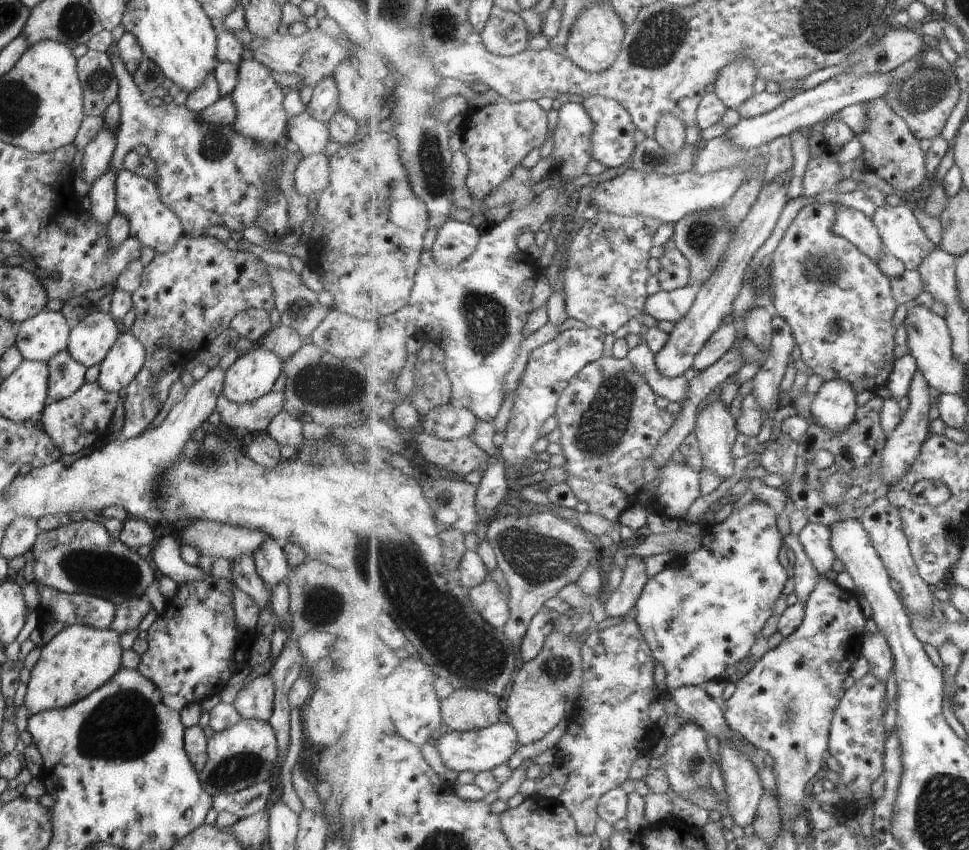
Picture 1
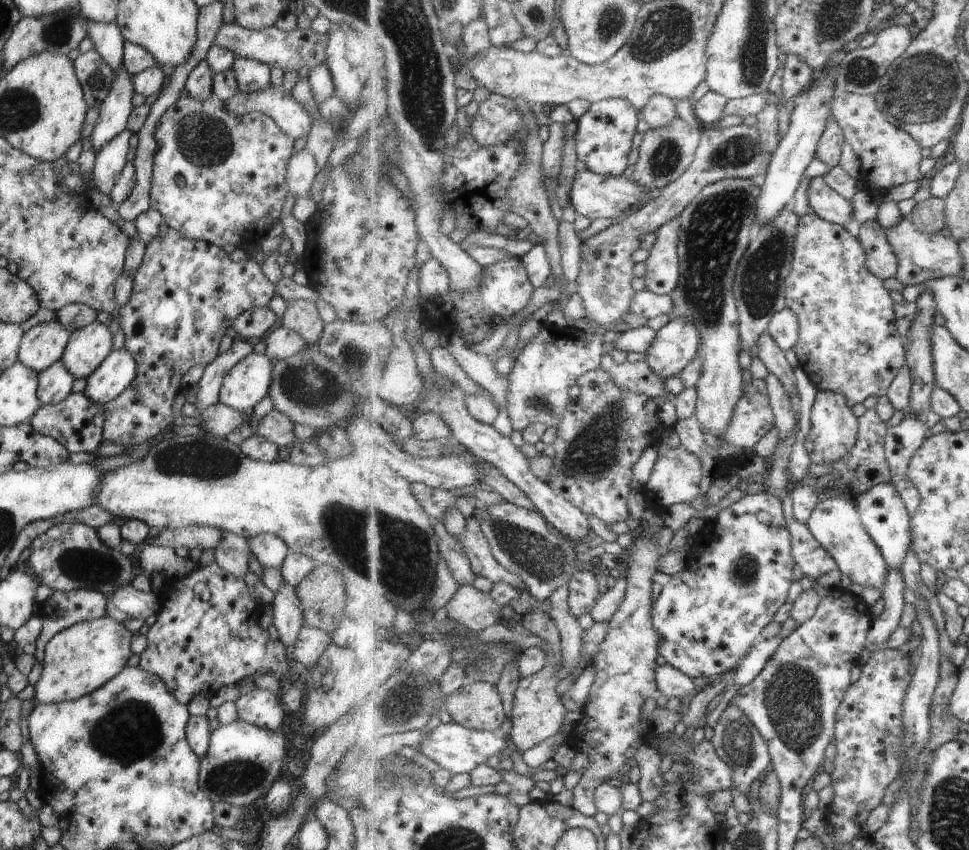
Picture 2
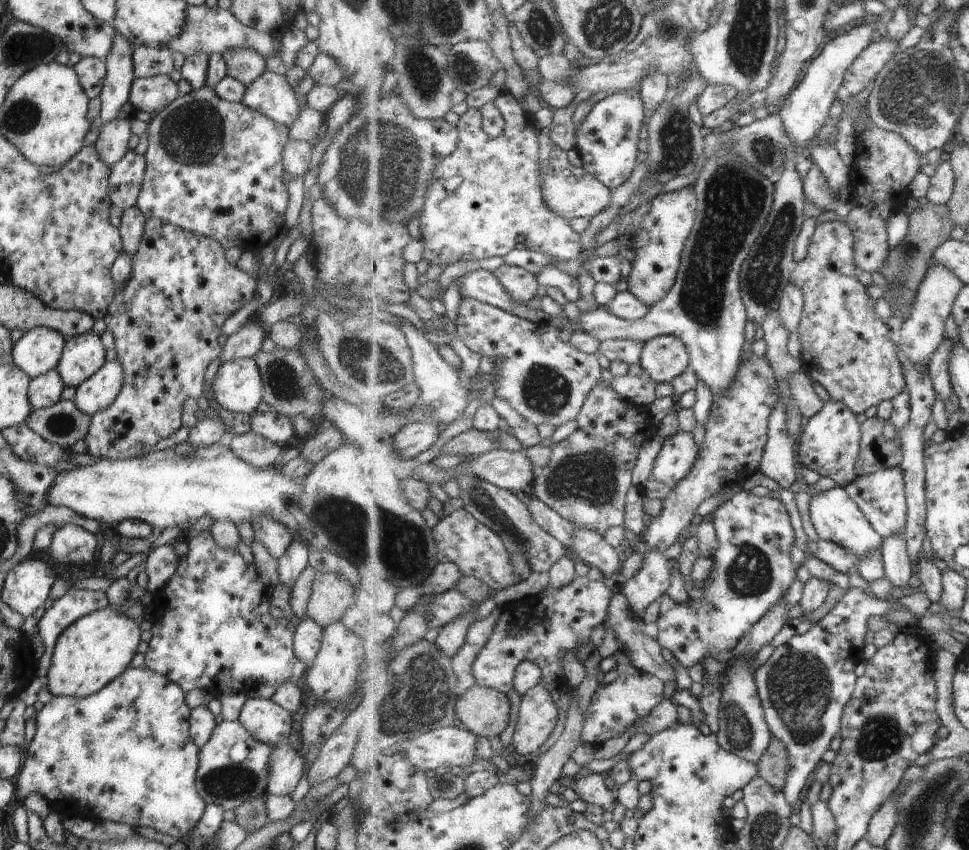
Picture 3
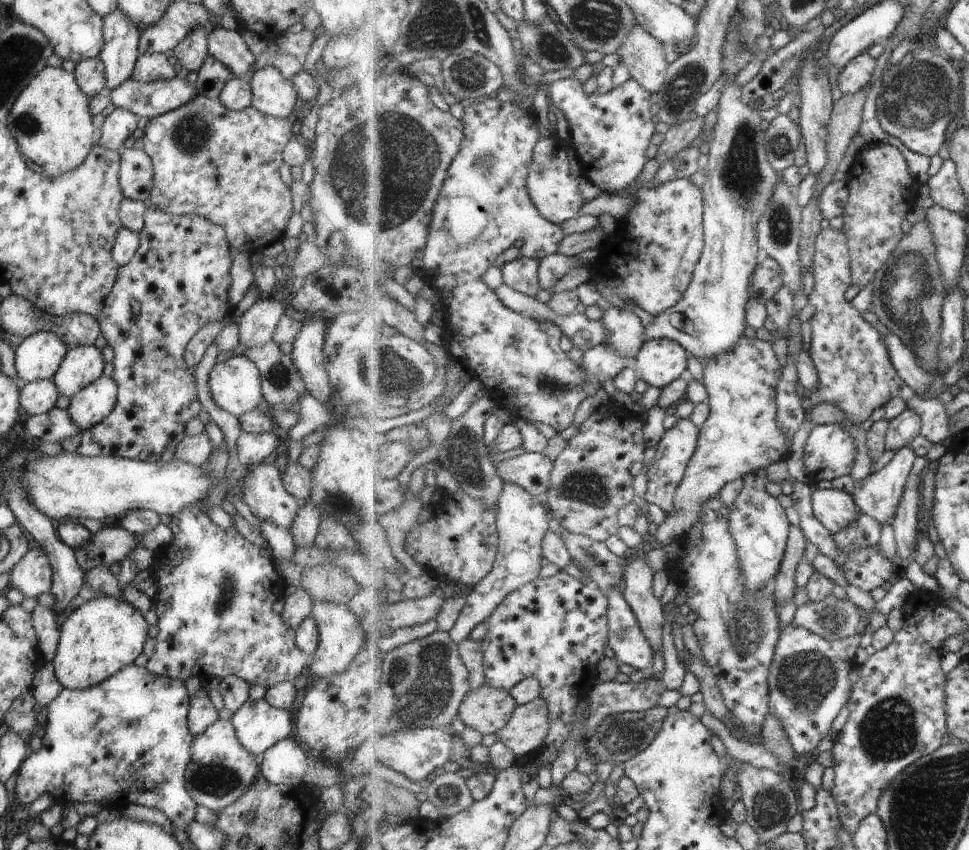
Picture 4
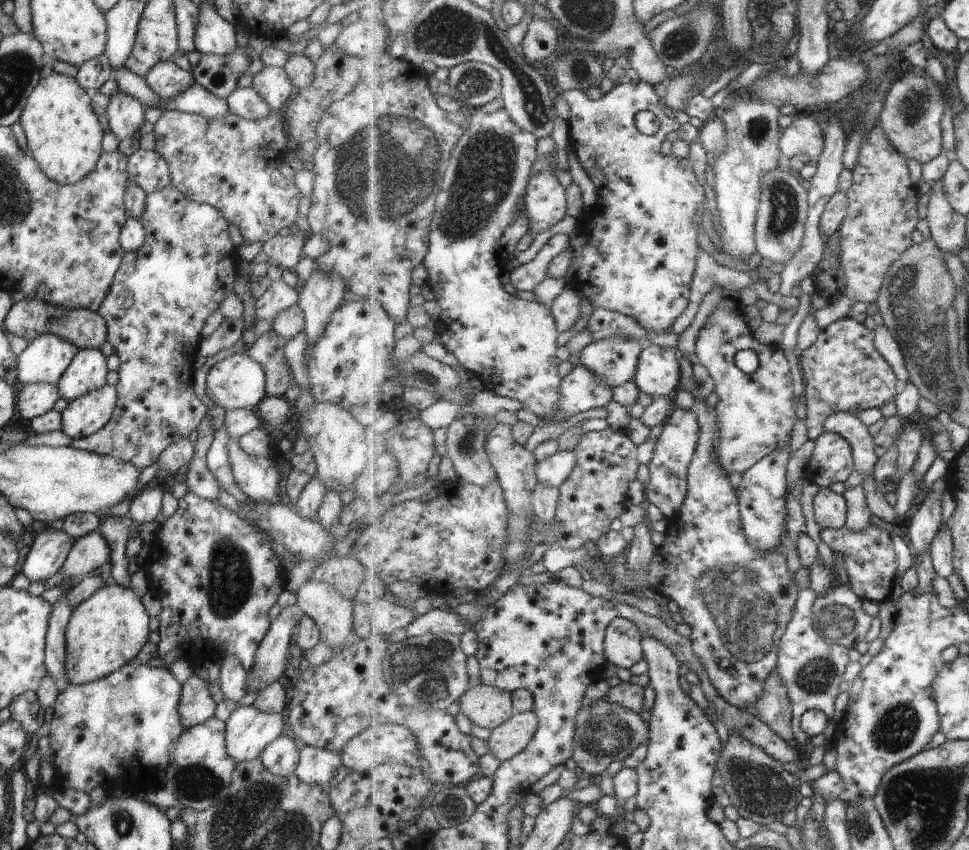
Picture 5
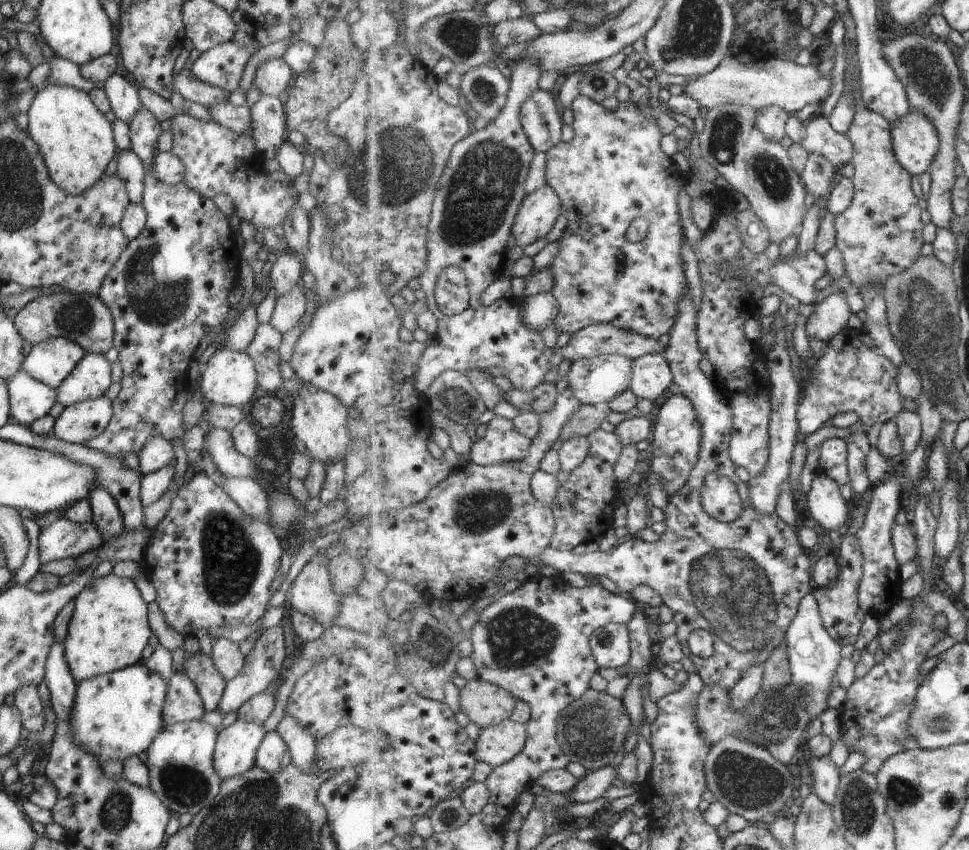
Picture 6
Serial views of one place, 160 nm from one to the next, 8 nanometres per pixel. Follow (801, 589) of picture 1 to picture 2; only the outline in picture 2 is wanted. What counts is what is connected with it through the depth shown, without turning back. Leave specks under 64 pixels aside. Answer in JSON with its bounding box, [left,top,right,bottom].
[781,488,839,585]

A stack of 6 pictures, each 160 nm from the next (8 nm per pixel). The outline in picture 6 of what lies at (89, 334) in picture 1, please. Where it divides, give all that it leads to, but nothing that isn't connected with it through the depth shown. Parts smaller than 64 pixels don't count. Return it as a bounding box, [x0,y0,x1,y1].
[55,352,111,407]

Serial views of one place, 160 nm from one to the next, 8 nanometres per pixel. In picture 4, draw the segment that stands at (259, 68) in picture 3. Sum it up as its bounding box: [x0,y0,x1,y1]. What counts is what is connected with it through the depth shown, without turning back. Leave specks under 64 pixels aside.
[206,27,254,77]

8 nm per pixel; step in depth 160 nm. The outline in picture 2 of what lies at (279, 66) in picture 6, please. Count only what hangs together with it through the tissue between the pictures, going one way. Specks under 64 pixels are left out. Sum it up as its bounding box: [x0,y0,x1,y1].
[224,84,312,140]

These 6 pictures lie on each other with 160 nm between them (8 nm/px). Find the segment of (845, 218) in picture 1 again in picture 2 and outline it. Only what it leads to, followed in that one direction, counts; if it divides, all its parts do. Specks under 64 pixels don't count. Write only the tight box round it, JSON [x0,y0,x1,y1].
[808,177,853,225]

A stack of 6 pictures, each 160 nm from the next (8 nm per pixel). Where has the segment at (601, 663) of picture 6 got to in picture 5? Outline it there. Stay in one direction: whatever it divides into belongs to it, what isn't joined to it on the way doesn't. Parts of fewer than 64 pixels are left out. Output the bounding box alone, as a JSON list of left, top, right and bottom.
[606,617,645,669]

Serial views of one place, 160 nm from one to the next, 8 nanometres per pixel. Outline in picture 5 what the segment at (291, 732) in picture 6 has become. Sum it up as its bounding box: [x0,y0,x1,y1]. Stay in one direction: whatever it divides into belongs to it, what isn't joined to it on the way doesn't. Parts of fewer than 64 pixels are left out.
[293,745,342,787]

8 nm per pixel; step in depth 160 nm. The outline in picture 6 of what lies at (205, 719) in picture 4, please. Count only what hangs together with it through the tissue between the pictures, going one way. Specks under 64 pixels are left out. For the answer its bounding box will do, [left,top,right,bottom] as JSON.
[161,672,205,725]

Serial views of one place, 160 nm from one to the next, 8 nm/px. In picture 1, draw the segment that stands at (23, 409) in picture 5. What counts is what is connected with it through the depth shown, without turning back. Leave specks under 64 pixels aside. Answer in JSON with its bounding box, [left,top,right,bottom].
[44,349,86,404]

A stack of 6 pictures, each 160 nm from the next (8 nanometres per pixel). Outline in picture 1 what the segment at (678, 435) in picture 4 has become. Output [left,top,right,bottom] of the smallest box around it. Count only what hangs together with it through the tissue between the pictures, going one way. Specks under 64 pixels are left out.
[655,461,702,521]

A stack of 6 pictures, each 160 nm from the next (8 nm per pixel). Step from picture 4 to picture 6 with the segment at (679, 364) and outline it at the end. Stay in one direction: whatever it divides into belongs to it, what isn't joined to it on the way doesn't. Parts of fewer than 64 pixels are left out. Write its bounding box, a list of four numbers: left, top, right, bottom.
[629,354,674,402]

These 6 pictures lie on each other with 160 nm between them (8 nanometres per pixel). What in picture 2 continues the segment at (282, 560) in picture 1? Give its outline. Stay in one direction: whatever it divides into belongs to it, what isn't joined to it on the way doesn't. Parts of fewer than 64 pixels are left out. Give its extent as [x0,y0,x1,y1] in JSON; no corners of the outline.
[248,533,289,568]

